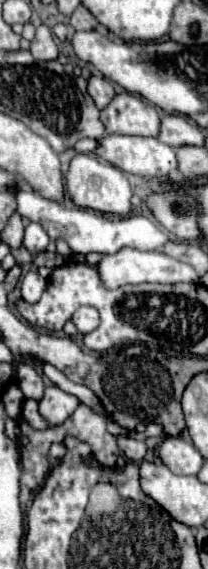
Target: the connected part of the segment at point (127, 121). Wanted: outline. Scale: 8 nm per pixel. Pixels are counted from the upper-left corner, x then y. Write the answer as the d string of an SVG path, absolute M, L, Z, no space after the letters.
M121 92L109 106L101 110L101 121L107 134L131 134L131 136L157 136L159 114L141 96Z

